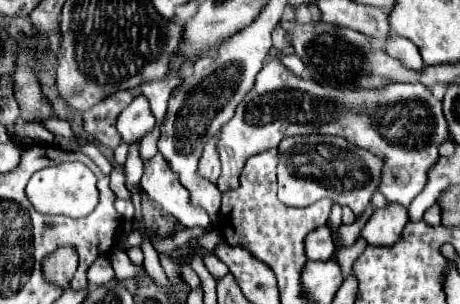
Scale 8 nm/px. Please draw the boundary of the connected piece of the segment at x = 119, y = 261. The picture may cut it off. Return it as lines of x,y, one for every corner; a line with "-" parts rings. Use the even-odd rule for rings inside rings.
114,248
109,257
119,281
133,278
143,269
143,266
132,265
127,253
119,248

